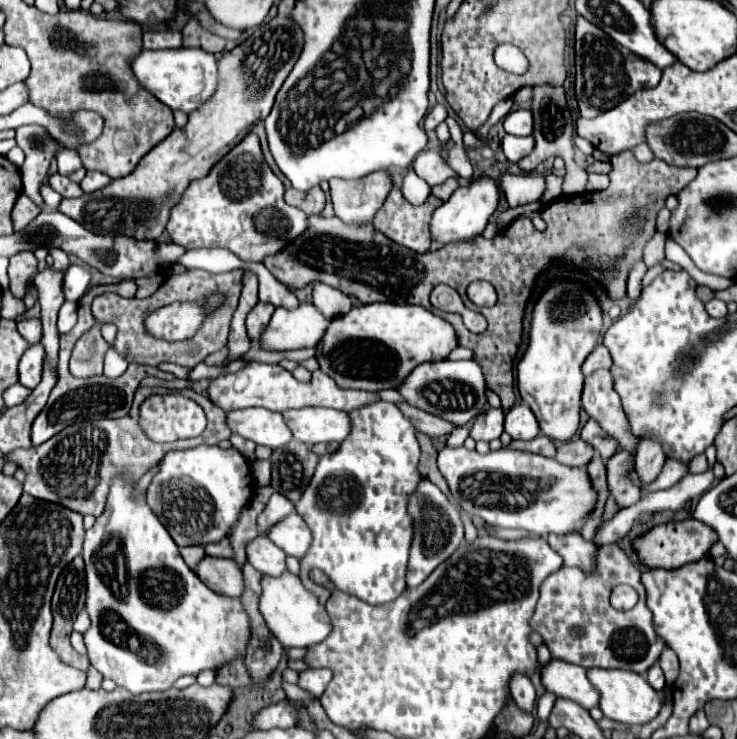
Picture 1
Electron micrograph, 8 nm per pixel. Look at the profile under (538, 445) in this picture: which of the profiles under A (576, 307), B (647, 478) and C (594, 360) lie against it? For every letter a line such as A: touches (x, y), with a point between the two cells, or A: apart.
A: touches (549, 438)
B: apart
C: apart

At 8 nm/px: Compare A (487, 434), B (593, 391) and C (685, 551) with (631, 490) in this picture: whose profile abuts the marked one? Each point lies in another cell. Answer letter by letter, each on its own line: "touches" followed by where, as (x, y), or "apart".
A: apart
B: touches (626, 450)
C: apart

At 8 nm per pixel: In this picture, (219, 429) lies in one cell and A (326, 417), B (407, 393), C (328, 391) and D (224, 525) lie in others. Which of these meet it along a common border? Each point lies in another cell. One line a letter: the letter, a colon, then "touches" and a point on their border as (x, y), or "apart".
A: apart
B: apart
C: touches (219, 407)
D: touches (206, 444)

